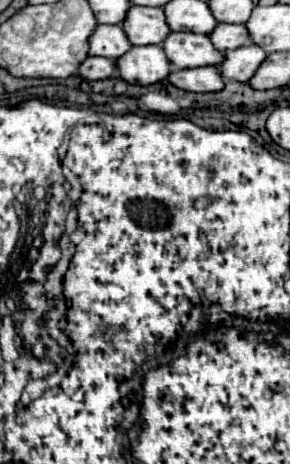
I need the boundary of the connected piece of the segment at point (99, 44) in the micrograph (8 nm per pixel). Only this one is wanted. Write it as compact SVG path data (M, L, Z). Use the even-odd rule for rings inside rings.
M99 25L99 29L91 35L91 55L119 59L131 47L133 45L121 25Z

